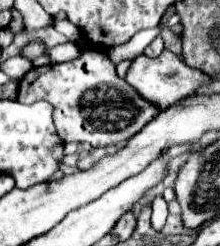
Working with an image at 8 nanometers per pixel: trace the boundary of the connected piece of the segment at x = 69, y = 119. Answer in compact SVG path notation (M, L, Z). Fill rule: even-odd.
M81 49L79 57L59 65L33 67L21 79L17 99L21 103L35 103L39 97L53 105L53 121L65 143L79 141L93 147L125 143L159 113L159 109L141 99L127 81L117 77L115 63L109 55L95 49Z

